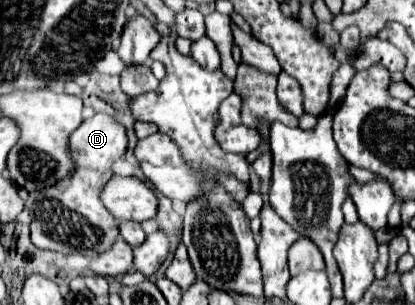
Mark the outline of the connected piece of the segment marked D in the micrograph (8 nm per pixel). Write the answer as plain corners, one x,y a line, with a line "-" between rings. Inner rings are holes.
96,113
94,117
82,121
82,125
70,135
68,147
76,163
70,179
62,179
44,191
30,191
26,199
26,209
32,215
32,243
40,249
58,251
58,247
72,247
82,255
98,255
112,247
118,237
118,227
114,217
104,209
100,193
104,185
112,179
112,163
126,153
126,131
106,113
-
54,199
54,201
52,201
-
66,209
82,215
84,219
70,217
66,219

